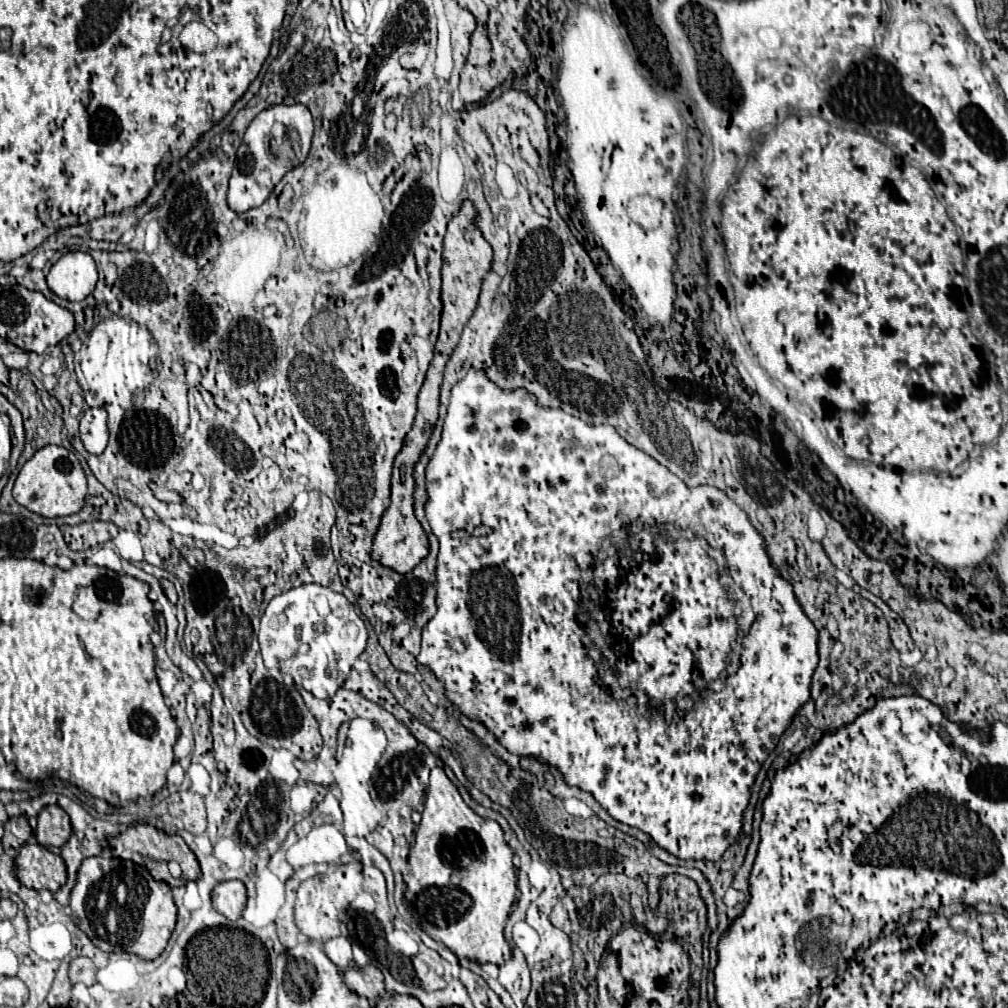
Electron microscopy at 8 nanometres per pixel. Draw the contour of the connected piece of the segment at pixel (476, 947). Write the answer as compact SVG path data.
M435 767L431 769L425 809L421 813L421 823L415 837L417 841L409 853L411 875L407 877L405 897L415 907L421 929L437 943L447 945L457 957L467 957L477 963L503 965L511 957L511 947L503 937L503 929L515 899L517 873L513 867L513 851L505 843L499 823L483 819L475 811L471 811L445 771L441 767Z

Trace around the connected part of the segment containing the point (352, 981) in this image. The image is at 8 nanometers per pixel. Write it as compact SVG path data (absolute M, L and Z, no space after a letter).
M375 965L353 967L353 969L345 969L343 973L345 973L345 983L349 985L349 989L361 997L367 997L369 1001L377 1001L381 993L385 991L383 973Z

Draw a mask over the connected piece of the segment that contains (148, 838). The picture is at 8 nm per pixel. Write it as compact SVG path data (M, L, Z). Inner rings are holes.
M137 825L137 827L129 827L125 833L117 835L111 839L111 849L113 855L119 859L129 859L137 865L143 865L149 869L149 873L157 879L157 881L165 881L171 887L181 885L181 881L197 881L201 879L201 869L199 869L199 861L193 855L193 851L187 847L187 843L179 837L179 835L165 835L163 831L155 829L153 825ZM169 861L177 861L183 869L183 879L173 879L169 873L167 863Z

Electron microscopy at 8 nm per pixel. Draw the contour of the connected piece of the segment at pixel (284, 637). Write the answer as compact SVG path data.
M301 585L273 597L261 617L259 645L265 667L289 673L299 687L307 689L319 699L335 695L335 691L347 679L353 661L365 651L365 643L367 643L367 629L363 619L355 613L353 603L349 603L343 593L335 593L323 585Z

